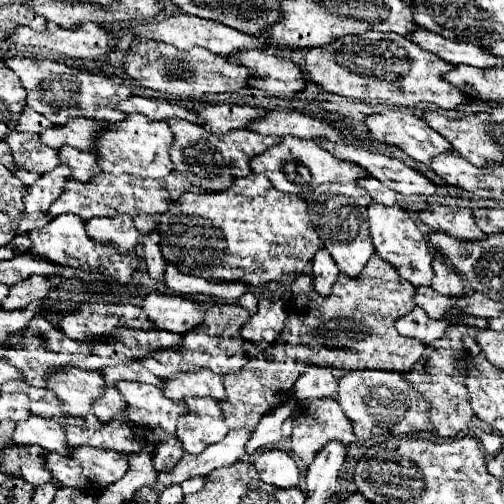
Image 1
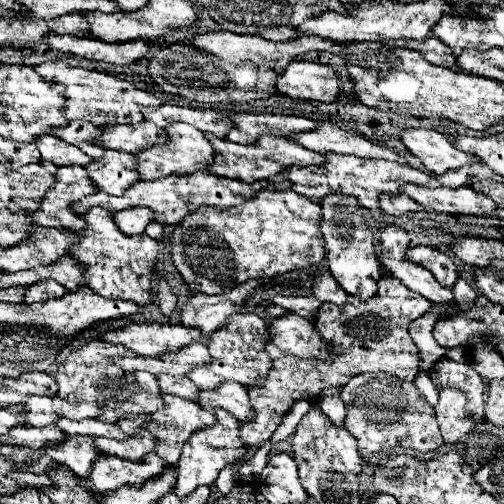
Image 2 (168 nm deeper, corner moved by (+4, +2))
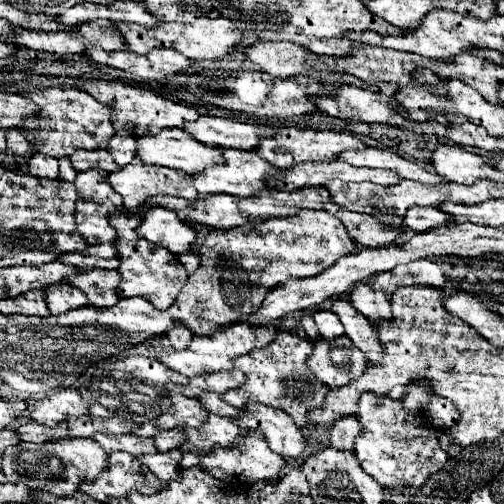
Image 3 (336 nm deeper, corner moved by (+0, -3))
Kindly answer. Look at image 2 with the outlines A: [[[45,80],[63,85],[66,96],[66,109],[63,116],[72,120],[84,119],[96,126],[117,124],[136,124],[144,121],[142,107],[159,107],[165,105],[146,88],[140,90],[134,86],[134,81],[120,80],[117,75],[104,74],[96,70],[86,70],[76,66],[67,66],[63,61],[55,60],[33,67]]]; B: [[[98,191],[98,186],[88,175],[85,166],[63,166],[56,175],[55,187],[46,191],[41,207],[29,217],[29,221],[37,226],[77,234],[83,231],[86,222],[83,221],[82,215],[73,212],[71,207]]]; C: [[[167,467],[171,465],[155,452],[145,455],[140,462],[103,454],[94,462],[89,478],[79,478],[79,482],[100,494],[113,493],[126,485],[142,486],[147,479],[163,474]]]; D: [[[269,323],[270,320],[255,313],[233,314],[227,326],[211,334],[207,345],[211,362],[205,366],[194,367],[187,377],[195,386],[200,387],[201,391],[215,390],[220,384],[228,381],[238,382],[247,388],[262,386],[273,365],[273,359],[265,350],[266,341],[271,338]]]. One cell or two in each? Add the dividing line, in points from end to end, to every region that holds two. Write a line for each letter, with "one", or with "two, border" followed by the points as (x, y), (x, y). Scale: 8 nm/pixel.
A: one
B: one
C: one
D: one

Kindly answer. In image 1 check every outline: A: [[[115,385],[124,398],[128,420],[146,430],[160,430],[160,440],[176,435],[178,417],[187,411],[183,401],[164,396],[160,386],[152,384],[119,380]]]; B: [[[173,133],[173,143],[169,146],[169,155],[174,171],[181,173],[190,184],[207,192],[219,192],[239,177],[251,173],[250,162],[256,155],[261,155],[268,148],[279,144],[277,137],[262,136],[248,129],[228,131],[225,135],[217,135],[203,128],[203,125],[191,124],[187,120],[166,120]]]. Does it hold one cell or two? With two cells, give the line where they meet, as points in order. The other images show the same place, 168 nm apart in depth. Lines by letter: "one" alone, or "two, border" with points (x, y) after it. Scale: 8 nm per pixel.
A: one
B: one

